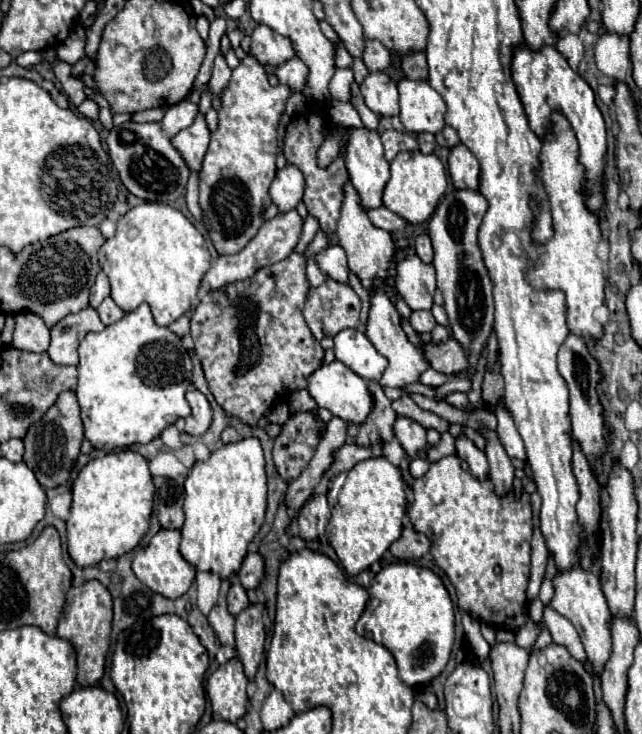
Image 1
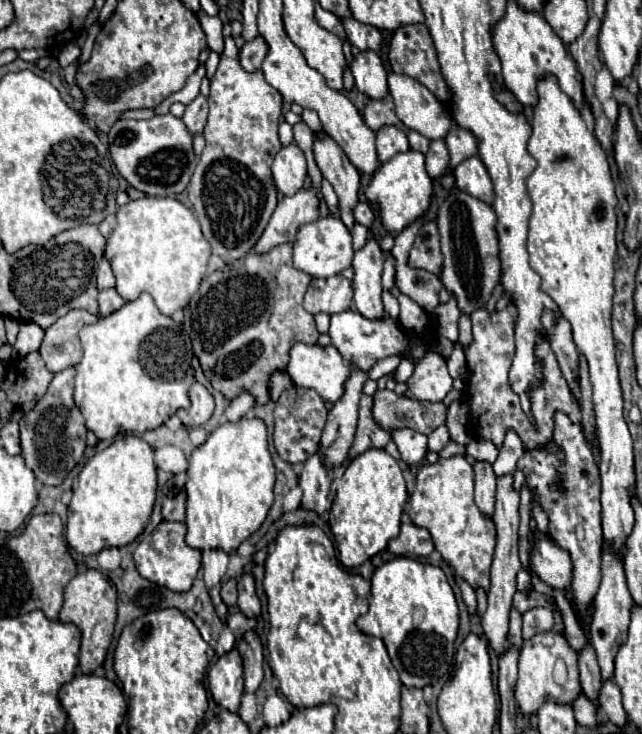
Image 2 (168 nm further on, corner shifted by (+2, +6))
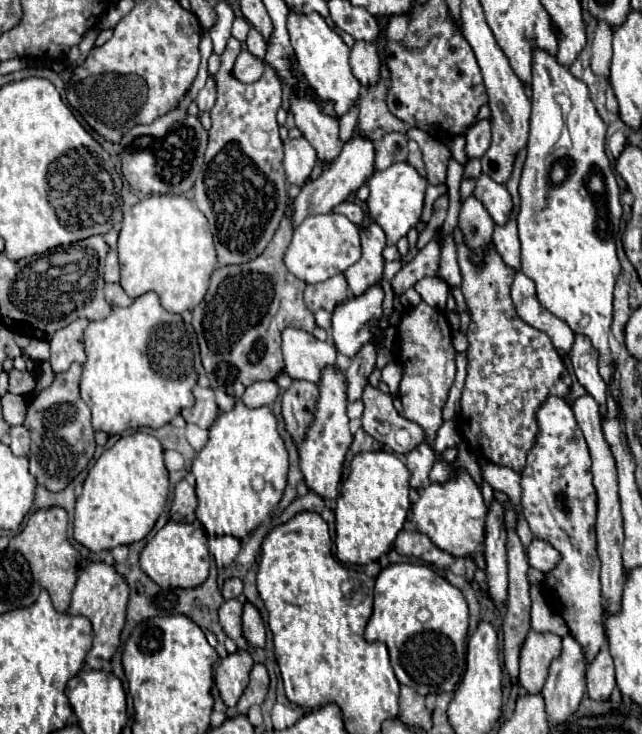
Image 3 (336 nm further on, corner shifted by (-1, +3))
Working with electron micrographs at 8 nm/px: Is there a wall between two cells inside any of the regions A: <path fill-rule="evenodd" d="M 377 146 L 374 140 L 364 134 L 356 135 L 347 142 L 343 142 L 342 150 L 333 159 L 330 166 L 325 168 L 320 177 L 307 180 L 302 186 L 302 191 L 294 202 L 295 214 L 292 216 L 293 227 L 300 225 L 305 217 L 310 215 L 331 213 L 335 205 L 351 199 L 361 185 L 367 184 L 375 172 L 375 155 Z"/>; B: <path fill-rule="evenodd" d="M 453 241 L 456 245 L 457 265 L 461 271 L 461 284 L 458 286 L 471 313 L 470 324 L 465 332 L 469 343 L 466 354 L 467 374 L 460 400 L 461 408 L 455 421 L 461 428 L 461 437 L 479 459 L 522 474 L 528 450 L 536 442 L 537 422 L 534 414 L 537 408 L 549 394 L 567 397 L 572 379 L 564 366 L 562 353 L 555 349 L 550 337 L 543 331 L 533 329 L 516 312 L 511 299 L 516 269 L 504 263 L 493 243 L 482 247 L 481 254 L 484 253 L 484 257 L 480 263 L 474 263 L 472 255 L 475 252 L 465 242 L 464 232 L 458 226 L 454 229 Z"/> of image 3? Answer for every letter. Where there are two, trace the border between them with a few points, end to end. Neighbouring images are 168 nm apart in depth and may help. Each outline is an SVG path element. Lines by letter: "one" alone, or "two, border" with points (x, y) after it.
A: one
B: one

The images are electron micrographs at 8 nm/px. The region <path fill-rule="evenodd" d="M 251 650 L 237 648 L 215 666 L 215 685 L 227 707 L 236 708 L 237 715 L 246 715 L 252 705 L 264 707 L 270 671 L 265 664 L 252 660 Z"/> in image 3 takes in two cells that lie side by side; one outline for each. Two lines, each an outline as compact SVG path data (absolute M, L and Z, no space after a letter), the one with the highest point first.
M237 648L235 653L218 659L216 663L215 685L222 701L230 709L236 707L249 683L249 673L255 665L250 651Z
M256 663L249 673L249 683L236 705L237 715L246 715L252 705L264 707L269 686L269 676L265 664Z

